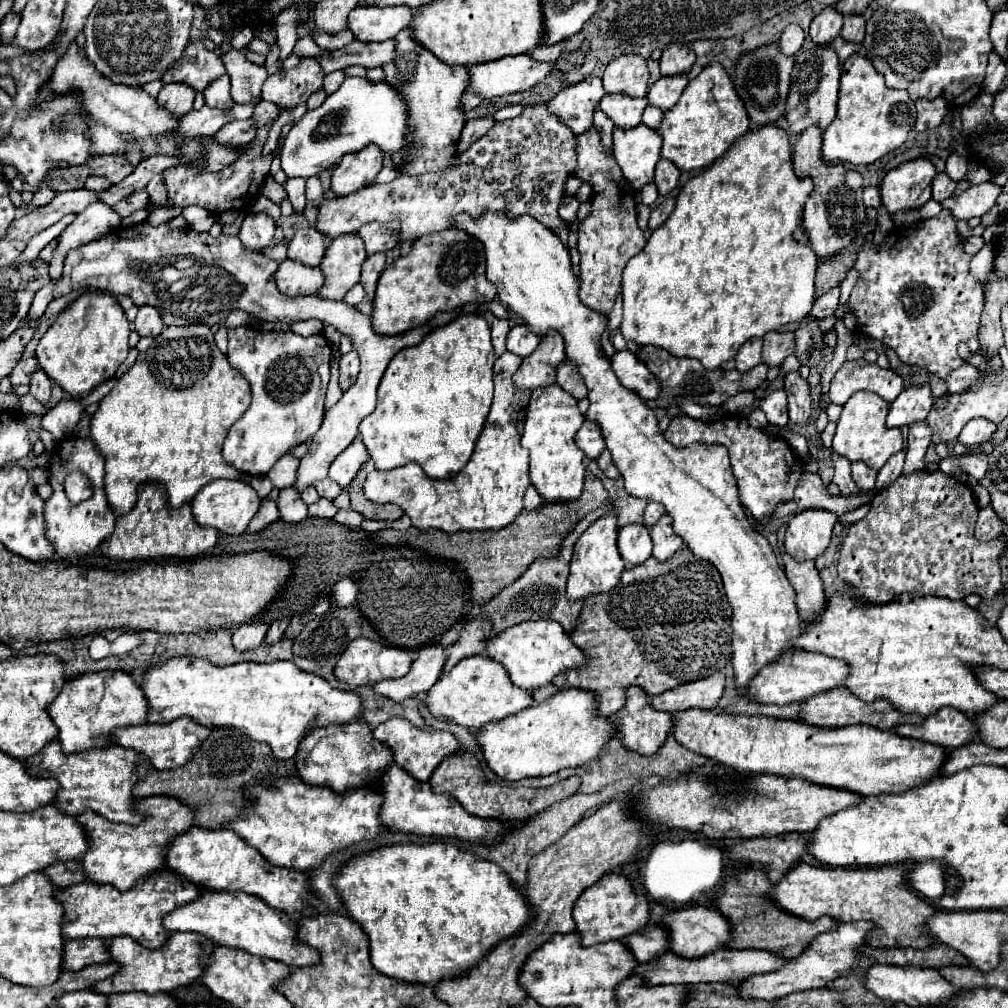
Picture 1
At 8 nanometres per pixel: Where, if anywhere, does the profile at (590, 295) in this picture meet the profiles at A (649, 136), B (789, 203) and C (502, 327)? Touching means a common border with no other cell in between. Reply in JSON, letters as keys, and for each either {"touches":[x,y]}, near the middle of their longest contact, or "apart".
{"A":{"touches":[623,173]},"B":{"touches":[626,264]},"C":"apart"}

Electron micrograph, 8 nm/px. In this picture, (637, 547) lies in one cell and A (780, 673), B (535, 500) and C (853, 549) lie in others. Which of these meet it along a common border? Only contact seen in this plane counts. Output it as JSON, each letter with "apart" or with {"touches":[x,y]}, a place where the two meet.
{"A":"apart","B":"apart","C":"apart"}

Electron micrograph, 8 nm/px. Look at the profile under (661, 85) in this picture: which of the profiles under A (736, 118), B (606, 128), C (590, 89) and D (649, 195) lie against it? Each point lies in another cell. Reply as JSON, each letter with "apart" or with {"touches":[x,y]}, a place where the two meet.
{"A":{"touches":[678,98]},"B":"apart","C":"apart","D":"apart"}

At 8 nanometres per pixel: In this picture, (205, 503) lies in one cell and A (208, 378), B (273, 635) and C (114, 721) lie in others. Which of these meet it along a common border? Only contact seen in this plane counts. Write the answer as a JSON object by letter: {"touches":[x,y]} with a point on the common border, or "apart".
{"A":{"touches":[213,480]},"B":"apart","C":"apart"}

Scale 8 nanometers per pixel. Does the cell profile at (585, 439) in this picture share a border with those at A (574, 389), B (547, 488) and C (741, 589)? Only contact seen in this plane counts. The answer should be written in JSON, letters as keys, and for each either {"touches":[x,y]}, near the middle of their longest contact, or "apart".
{"A":"apart","B":{"touches":[576,444]},"C":{"touches":[599,430]}}

